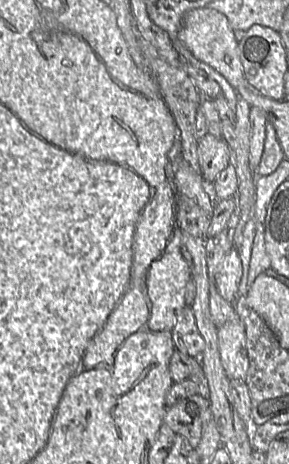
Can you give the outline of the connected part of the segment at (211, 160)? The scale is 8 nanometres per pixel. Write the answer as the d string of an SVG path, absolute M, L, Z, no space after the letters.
M209 133L198 141L198 155L202 176L210 183L232 163L232 152L226 142Z

